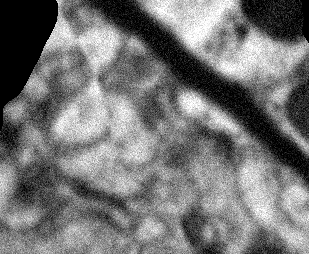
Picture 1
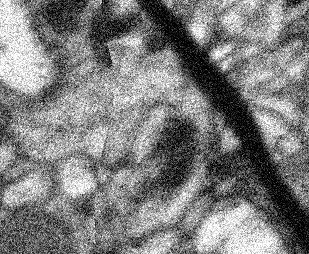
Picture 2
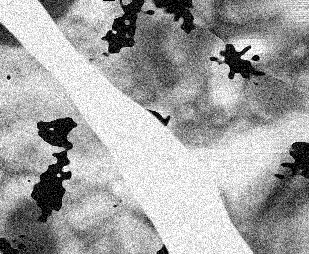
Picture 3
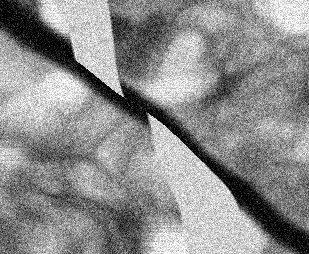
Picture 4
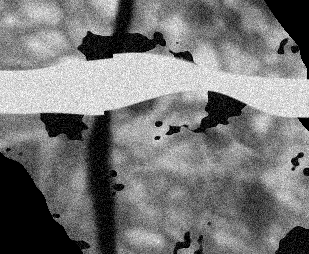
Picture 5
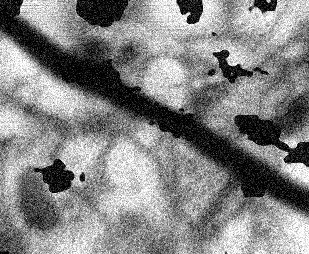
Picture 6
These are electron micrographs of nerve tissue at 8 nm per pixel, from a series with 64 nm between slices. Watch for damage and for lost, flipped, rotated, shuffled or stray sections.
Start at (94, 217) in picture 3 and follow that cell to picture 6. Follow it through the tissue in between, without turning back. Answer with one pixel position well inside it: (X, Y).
(79, 159)

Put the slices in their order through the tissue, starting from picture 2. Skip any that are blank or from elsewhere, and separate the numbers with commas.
2, 5, 4, 6, 1, 3

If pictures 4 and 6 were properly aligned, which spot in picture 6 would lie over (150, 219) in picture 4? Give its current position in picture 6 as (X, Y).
(168, 209)

